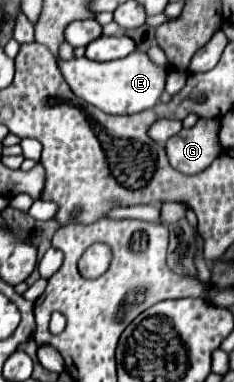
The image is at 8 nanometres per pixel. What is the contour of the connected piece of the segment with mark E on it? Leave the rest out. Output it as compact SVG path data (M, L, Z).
M138 50L128 54L126 58L112 62L94 62L88 58L76 58L70 62L60 60L58 66L76 96L108 114L136 114L156 106L160 102L160 96L164 94L166 76L172 68L170 62L166 62L164 66L154 64L148 58L148 54Z

